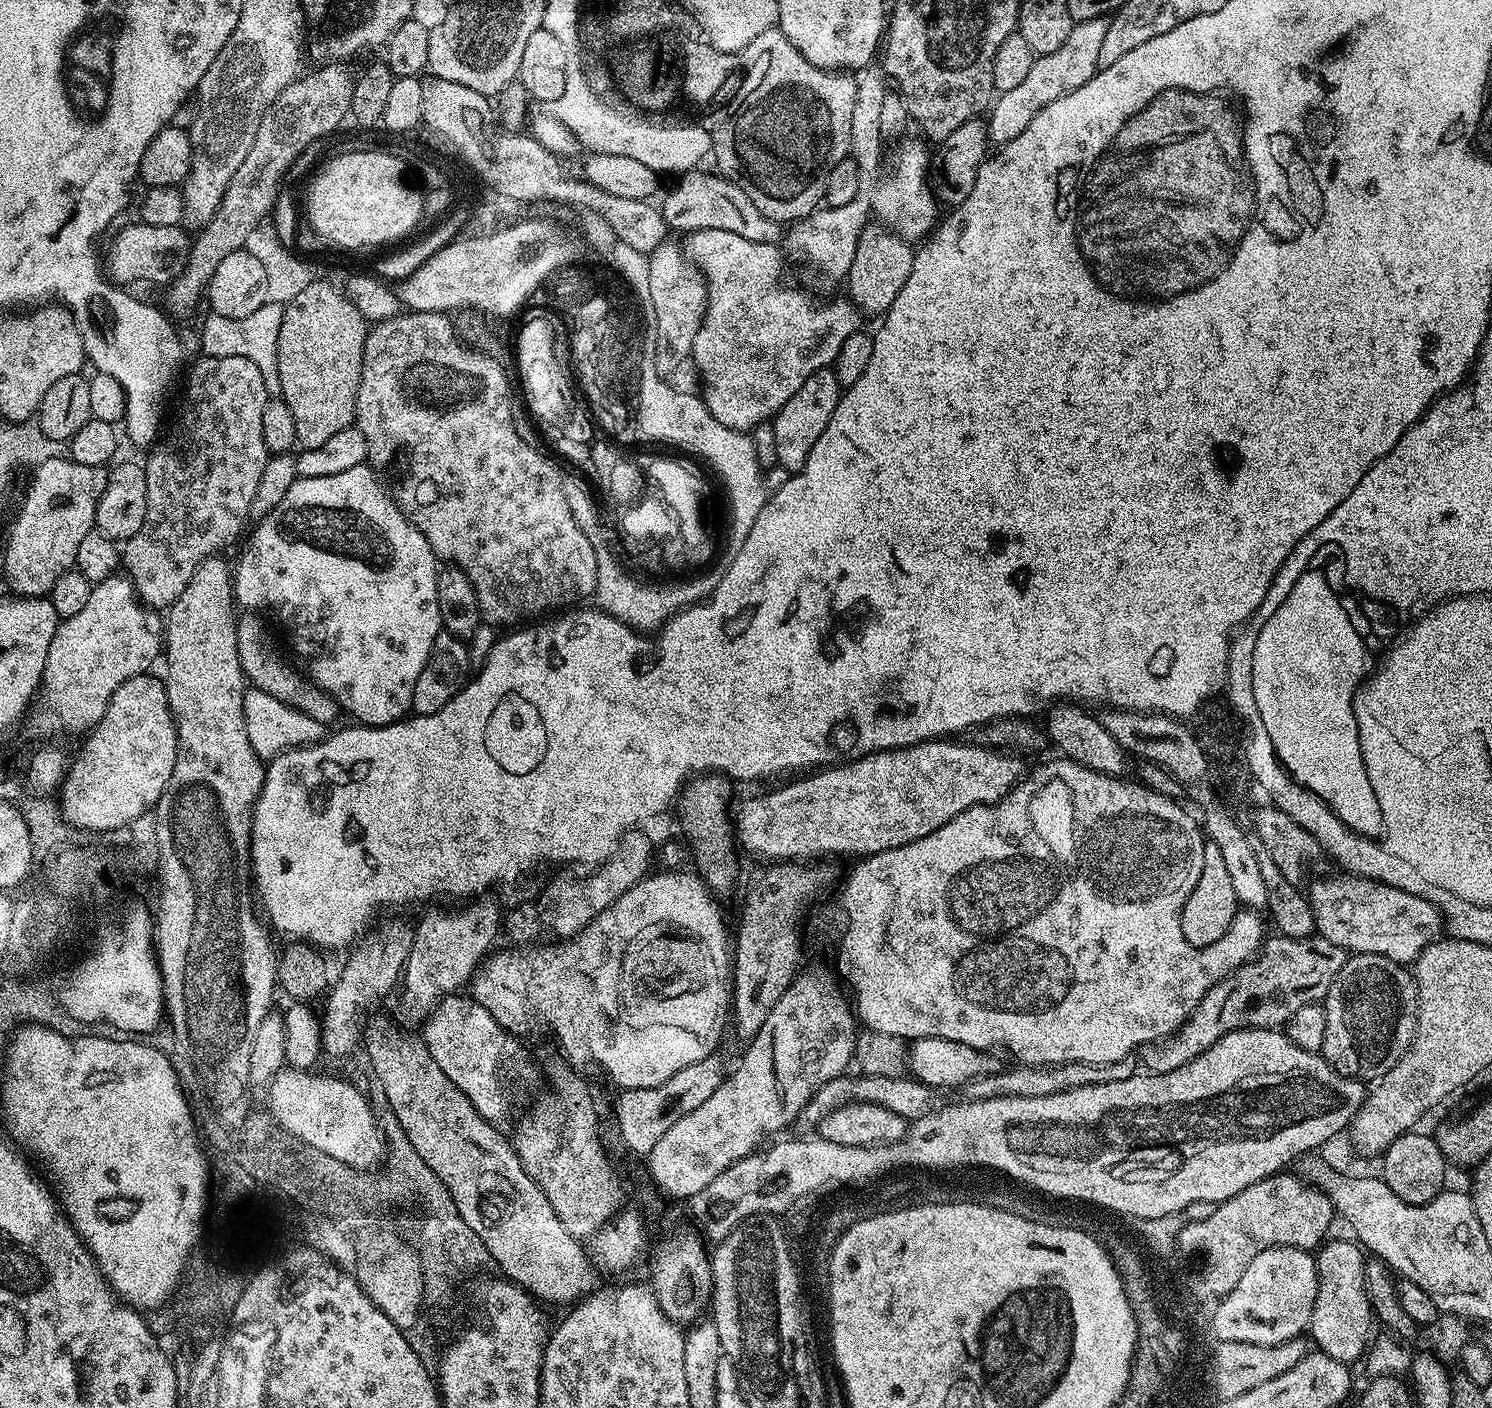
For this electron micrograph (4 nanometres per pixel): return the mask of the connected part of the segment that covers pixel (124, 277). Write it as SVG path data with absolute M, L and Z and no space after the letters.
M143 222L128 224L112 240L106 252L107 279L121 285L132 286L135 280L167 286L184 273L188 265L190 236L180 226L150 226Z

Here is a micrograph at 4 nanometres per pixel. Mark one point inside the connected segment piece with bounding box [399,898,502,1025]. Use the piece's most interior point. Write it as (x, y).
(447, 947)

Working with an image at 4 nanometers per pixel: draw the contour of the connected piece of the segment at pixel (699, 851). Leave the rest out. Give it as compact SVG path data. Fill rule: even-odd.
M701 774L691 777L678 797L680 828L692 848L695 869L707 887L716 894L730 889L738 874L736 839L730 812L728 816L732 788L733 781L723 774Z

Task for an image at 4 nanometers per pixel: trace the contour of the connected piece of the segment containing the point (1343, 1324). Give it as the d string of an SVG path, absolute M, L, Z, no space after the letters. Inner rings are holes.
M1329 1239L1315 1253L1318 1294L1312 1311L1310 1340L1330 1358L1352 1366L1356 1359L1359 1361L1365 1355L1369 1347L1368 1335L1372 1332L1372 1324L1374 1325L1374 1313L1366 1294L1365 1249L1355 1239L1347 1239Z

